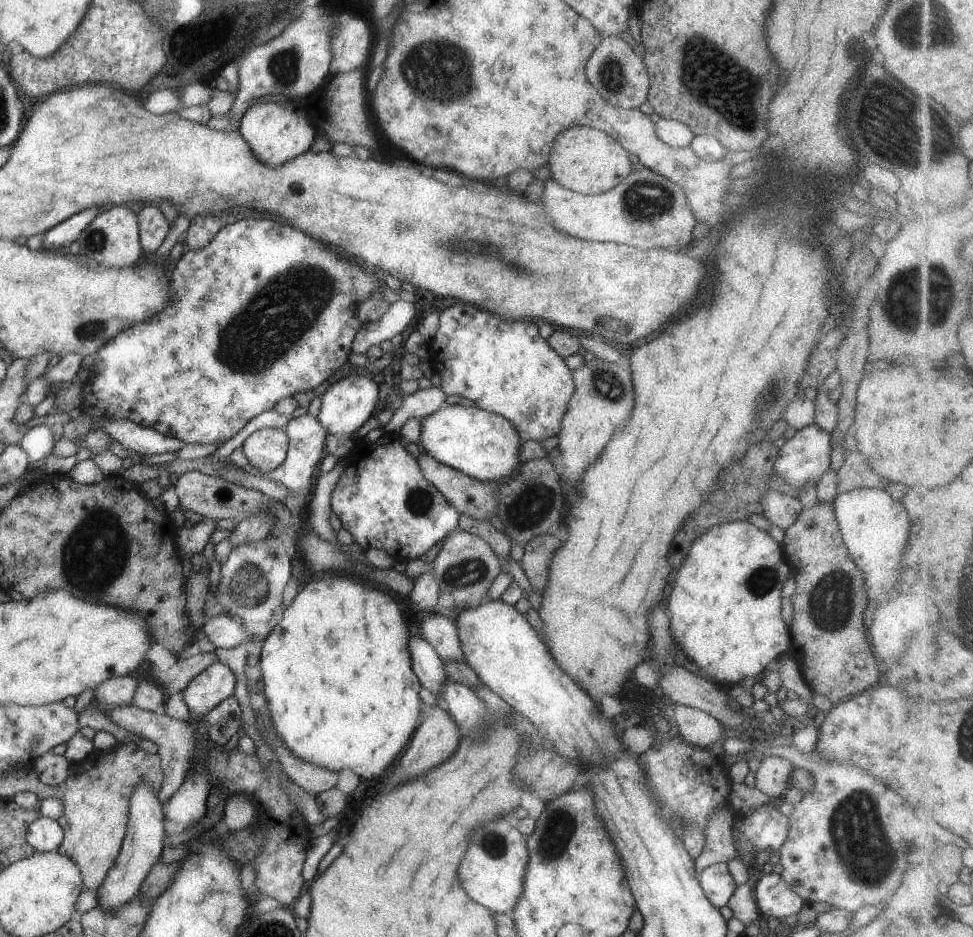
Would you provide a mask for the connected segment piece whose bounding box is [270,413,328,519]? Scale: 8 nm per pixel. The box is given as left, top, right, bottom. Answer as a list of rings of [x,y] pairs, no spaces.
[[[306,413],[305,416],[291,417],[284,432],[288,434],[289,438],[287,458],[270,474],[270,480],[284,483],[284,486],[288,488],[288,496],[284,500],[285,506],[292,512],[292,516],[302,519],[307,511],[308,498],[312,494],[312,482],[317,477],[319,468],[326,463],[325,444],[328,434],[322,424],[318,422],[317,417],[310,413]]]

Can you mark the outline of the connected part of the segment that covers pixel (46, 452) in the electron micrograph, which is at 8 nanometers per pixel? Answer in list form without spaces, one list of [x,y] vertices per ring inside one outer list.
[[[49,417],[39,425],[32,427],[22,436],[19,445],[26,450],[31,463],[51,455],[57,443],[51,427],[54,420],[55,418]]]

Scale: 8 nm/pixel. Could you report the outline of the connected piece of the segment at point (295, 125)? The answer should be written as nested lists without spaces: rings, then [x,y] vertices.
[[[293,100],[257,102],[243,114],[238,131],[250,146],[252,154],[268,166],[278,166],[308,152],[316,137],[315,127],[311,124],[308,114]]]

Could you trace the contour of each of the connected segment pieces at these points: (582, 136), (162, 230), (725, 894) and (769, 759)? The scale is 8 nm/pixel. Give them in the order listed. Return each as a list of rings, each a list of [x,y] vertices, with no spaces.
[[[574,125],[560,132],[554,142],[552,158],[548,166],[550,178],[560,186],[585,195],[598,195],[608,192],[620,180],[624,180],[632,172],[629,152],[615,138],[595,127]]]
[[[152,205],[140,209],[137,213],[140,246],[146,255],[156,252],[171,228],[170,222],[160,209],[161,207]]]
[[[714,863],[704,868],[700,872],[699,882],[706,898],[719,909],[728,904],[737,886],[727,863]]]
[[[766,753],[754,774],[756,787],[773,799],[784,797],[790,788],[790,774],[794,768],[790,760]]]

